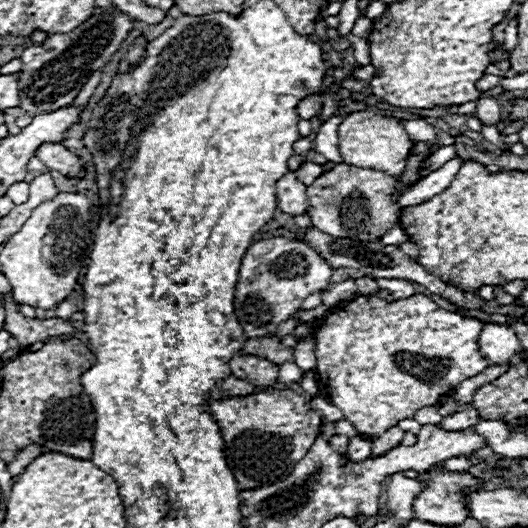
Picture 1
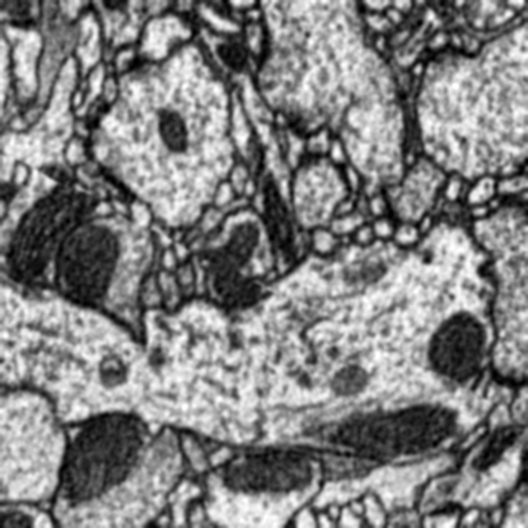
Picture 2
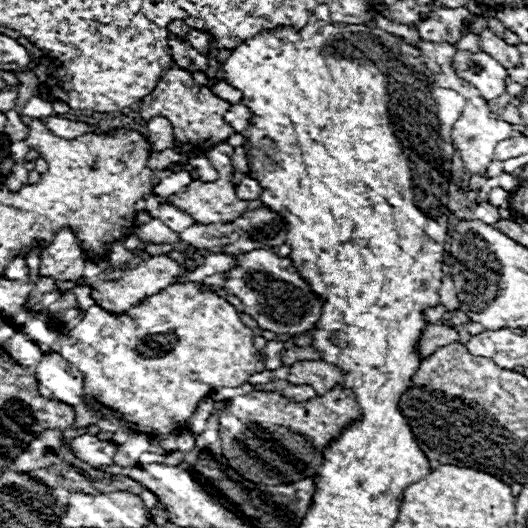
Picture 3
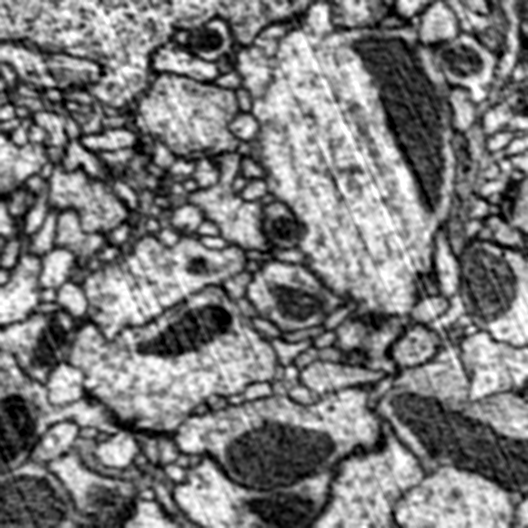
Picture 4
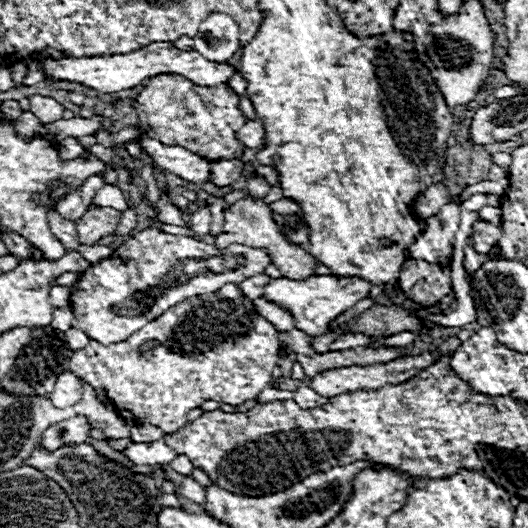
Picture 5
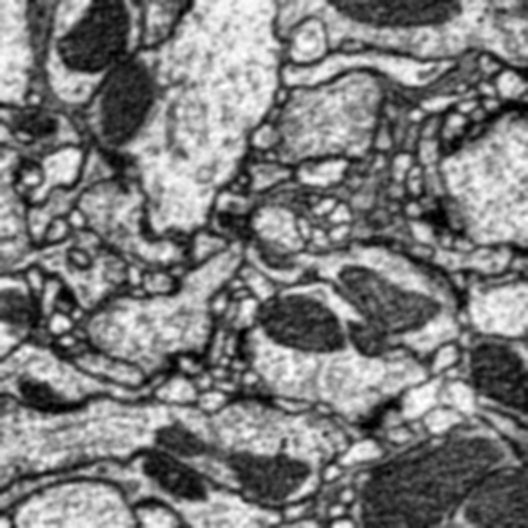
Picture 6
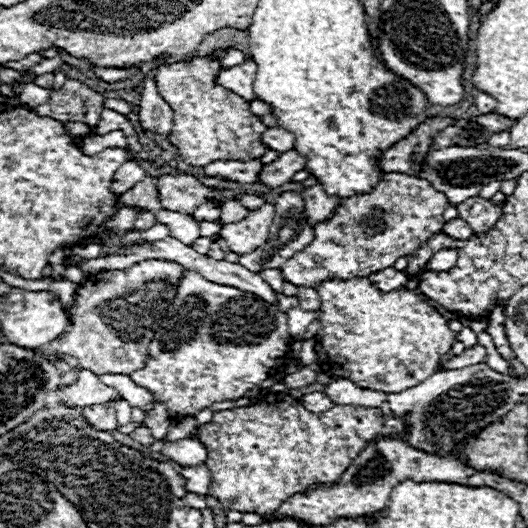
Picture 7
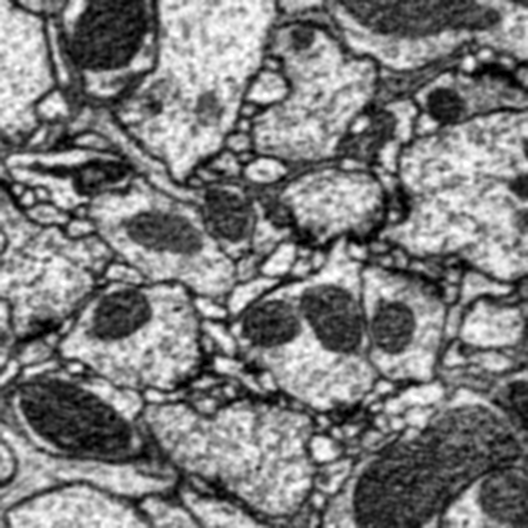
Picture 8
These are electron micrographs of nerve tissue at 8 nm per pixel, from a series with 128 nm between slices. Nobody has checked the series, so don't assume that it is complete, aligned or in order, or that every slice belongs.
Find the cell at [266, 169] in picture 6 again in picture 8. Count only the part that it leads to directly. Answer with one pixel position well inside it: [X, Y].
[227, 164]

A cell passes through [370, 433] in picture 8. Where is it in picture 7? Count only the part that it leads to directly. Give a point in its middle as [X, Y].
[143, 435]

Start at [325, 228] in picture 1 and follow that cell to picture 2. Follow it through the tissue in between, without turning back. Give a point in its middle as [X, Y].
[315, 190]

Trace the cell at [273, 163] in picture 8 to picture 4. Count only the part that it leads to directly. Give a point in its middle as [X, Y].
[113, 140]

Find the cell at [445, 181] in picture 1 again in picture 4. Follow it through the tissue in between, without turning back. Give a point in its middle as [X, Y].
[189, 218]

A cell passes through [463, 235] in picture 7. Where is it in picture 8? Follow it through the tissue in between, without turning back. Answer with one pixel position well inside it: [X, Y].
[77, 228]

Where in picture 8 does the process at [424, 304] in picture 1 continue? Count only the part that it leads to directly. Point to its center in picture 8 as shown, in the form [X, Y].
[312, 337]

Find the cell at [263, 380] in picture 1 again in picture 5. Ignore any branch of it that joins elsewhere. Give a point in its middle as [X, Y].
[350, 379]

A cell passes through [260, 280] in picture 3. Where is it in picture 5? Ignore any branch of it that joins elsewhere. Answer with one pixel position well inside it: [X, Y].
[315, 302]

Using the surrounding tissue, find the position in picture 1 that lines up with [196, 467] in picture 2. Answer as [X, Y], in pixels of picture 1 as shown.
[60, 330]

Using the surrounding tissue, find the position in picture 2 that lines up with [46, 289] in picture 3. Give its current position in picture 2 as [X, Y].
[242, 39]

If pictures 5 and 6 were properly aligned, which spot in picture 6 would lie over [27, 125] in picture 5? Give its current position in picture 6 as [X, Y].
[500, 125]

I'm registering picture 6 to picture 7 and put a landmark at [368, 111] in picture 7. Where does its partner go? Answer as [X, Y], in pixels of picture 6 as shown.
[159, 111]

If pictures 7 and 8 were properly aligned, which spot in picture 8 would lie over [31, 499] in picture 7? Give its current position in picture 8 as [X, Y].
[496, 499]

